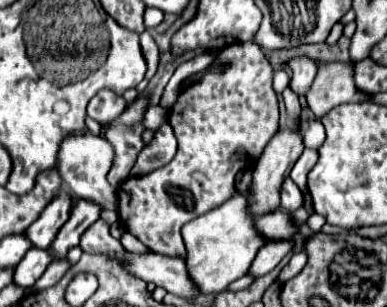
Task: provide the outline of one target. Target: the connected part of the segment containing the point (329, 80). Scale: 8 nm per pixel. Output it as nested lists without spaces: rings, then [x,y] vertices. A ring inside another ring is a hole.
[[[323,62],[319,64],[317,78],[307,92],[307,104],[319,108],[313,114],[327,114],[327,110],[345,102],[363,102],[369,96],[359,92],[353,82],[353,66],[345,62]]]

